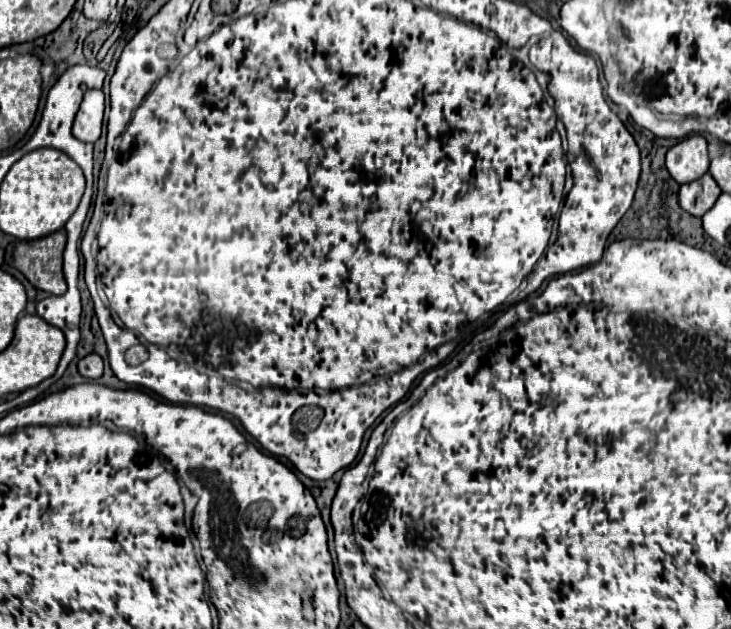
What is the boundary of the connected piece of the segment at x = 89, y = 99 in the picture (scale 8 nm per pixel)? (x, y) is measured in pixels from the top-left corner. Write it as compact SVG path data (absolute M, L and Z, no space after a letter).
M100 89L86 91L80 111L74 119L74 137L86 143L96 143L102 133L102 119L104 119L104 93Z

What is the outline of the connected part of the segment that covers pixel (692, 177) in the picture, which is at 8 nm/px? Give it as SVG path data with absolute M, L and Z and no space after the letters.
M690 135L668 149L666 167L678 185L692 183L708 173L708 143L700 135Z

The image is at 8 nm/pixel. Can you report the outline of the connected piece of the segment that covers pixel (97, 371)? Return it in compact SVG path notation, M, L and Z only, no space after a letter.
M86 355L78 363L78 373L86 379L98 379L102 377L102 359L98 355Z

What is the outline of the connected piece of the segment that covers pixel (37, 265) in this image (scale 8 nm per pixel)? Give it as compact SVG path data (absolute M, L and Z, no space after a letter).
M60 229L56 233L50 233L42 239L34 239L34 241L14 241L6 247L6 257L4 261L18 269L36 289L42 289L46 293L52 295L64 295L66 293L66 281L64 281L64 273L62 273L62 253L66 247L66 231Z

